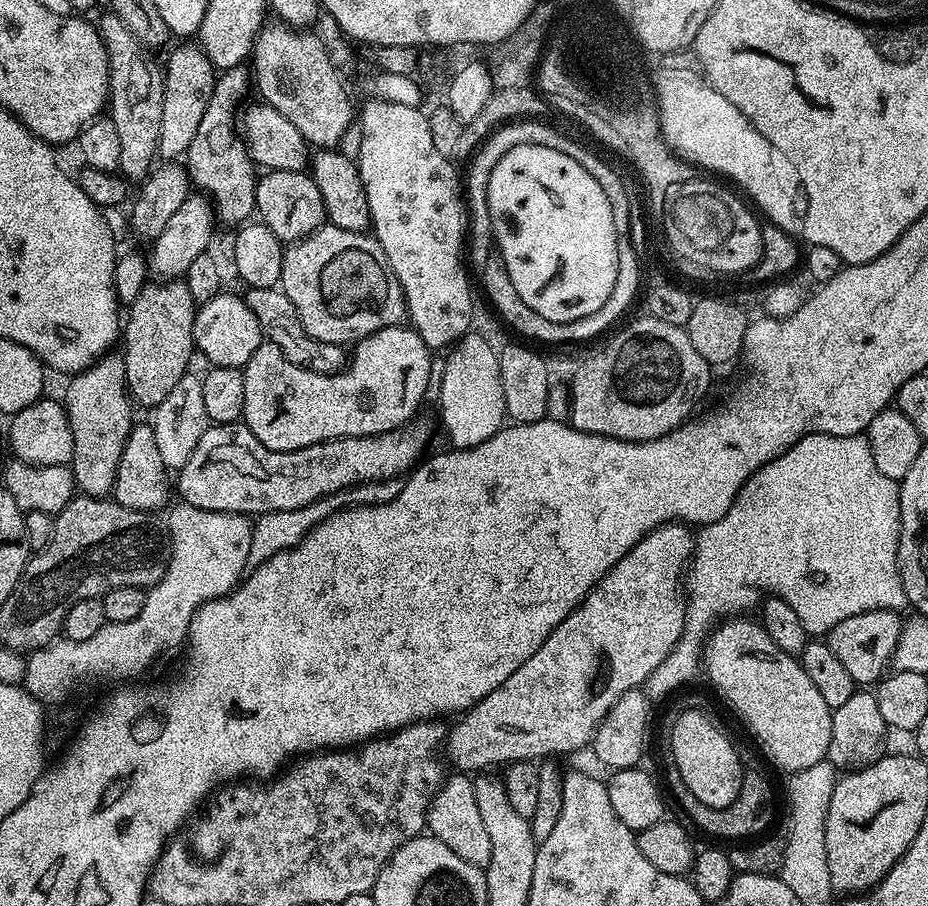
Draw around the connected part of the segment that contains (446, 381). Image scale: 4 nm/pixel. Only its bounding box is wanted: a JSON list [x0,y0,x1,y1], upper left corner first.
[440,330,508,448]

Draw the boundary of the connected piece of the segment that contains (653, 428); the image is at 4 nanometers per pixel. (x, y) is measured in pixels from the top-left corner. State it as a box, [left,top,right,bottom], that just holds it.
[567,314,712,440]

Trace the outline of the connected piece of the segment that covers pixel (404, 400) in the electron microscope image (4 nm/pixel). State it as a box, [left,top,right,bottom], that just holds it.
[242,326,433,450]

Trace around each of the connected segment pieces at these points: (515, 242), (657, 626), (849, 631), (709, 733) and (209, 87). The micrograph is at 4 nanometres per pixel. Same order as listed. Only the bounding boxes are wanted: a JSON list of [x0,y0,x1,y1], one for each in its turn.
[[487,148,616,322],[446,522,693,774],[826,608,902,685],[670,709,745,808],[156,42,217,162]]

